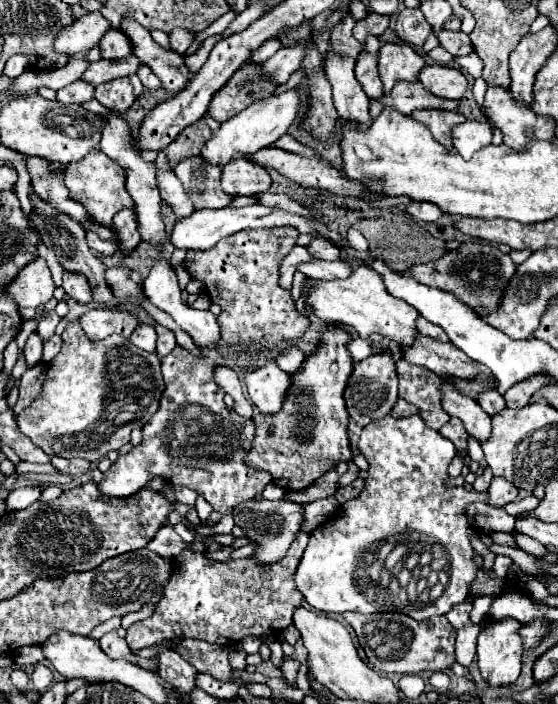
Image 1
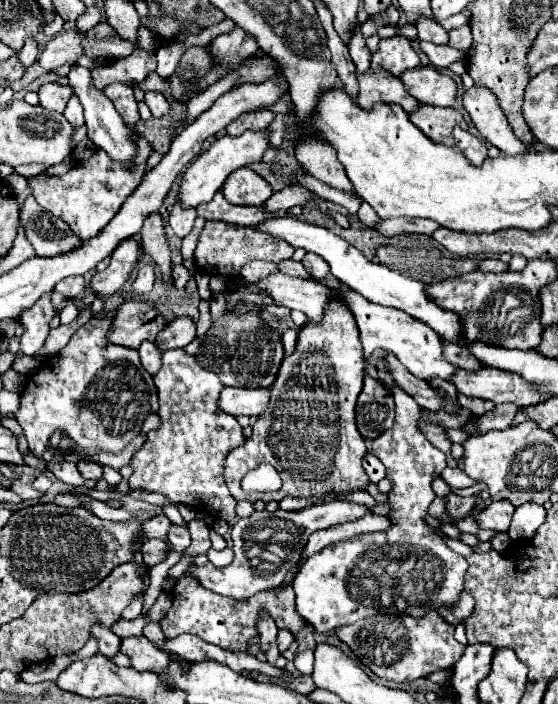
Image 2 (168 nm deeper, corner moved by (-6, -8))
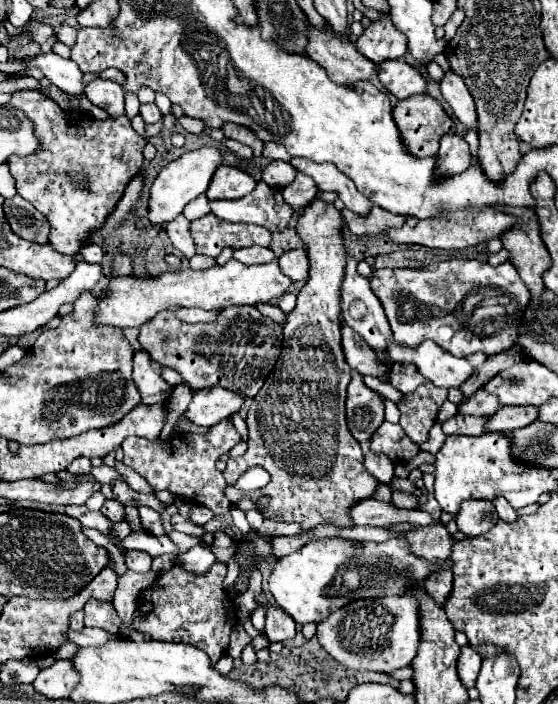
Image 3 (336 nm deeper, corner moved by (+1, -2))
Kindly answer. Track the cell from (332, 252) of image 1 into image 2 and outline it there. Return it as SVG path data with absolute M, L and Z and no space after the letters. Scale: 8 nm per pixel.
M305 254L305 258L301 260L301 264L307 268L307 272L315 278L315 280L323 280L329 274L329 264L315 254Z

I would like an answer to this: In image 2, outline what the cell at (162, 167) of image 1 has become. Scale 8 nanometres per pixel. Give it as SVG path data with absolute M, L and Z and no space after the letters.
M175 202L171 214L169 214L169 226L173 228L173 232L183 238L191 232L193 228L193 222L197 218L197 210L195 208L183 208L183 204Z

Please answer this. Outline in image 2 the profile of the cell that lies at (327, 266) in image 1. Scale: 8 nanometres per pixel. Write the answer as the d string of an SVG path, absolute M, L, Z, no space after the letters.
M285 260L285 262L281 262L281 264L279 264L279 268L281 268L281 272L283 272L283 274L287 274L287 276L299 276L299 278L309 278L301 262L291 262L291 260Z

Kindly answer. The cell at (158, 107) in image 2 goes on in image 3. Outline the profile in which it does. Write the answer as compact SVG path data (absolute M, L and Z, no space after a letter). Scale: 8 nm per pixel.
M142 104L140 106L140 116L142 116L144 124L154 124L154 122L160 122L162 120L162 114L156 108L156 104Z

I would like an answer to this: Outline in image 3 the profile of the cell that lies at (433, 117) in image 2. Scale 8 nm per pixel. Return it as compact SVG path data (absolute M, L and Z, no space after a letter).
M418 94L418 96L410 96L406 100L400 100L392 110L392 118L400 130L400 136L404 138L404 146L408 148L408 152L412 156L418 156L418 158L434 156L438 150L440 138L444 134L454 132L454 122L448 118L448 114L442 110L442 106L426 94Z

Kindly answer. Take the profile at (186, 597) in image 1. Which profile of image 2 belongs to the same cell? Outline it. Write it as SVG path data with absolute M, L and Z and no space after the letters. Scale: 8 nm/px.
M185 574L173 586L171 600L173 600L173 606L167 612L167 616L161 620L161 628L167 638L175 638L183 632L189 632L189 634L203 638L205 642L211 642L211 644L221 646L223 650L231 650L231 652L245 652L249 646L249 640L259 636L257 622L259 622L259 616L263 610L269 612L269 616L275 620L279 630L289 630L289 632L297 634L307 628L307 622L299 616L299 612L295 612L295 592L293 592L291 584L279 586L277 590L273 590L273 588L263 590L263 592L251 596L249 600L231 600L227 596L209 592L207 588L203 588L199 584L199 580L195 580L195 576Z

